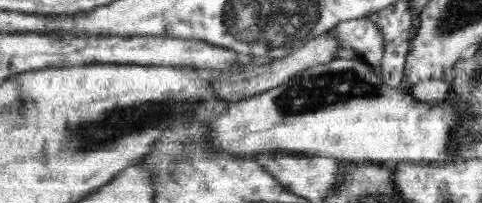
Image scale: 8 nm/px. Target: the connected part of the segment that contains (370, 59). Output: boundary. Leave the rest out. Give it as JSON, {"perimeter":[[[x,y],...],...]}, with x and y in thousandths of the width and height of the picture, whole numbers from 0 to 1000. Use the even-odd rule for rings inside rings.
{"perimeter":[[[759,84],[707,103],[680,158],[749,271],[751,300],[784,340],[795,266],[795,182],[774,103]]]}

